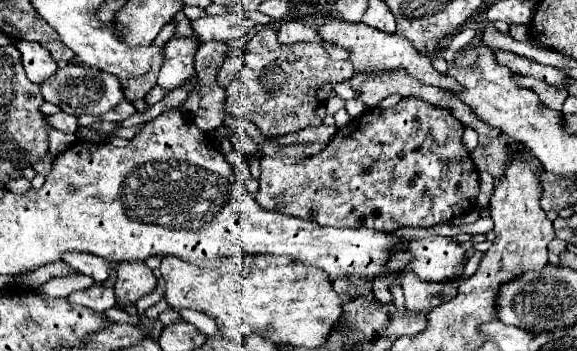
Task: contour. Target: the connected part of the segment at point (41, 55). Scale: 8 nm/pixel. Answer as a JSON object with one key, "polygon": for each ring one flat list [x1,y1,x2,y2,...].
{"polygon":[[18,40,16,48,22,54,22,64,24,64,26,76,32,84,42,86,42,82,50,80,56,74,58,66,56,66,54,58,50,56,50,52,40,42]]}

